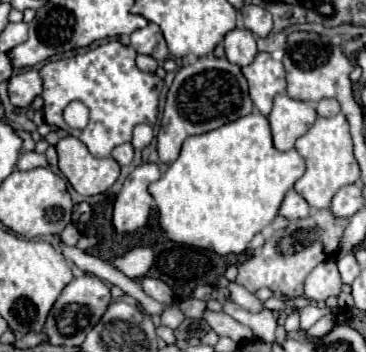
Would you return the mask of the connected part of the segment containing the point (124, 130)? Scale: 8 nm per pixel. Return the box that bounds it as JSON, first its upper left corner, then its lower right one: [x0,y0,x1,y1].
[39,40,163,158]

